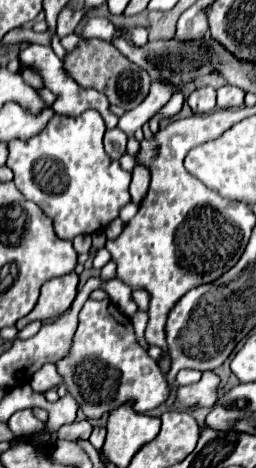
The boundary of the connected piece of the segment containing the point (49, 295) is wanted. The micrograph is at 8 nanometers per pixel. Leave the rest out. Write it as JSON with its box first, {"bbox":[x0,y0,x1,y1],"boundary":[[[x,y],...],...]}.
{"bbox":[16,272,78,330],"boundary":[[[70,272],[62,278],[52,278],[48,280],[42,290],[40,290],[40,298],[38,298],[38,304],[36,308],[20,318],[16,322],[16,328],[22,330],[26,324],[34,322],[34,320],[40,320],[40,322],[48,322],[52,318],[58,318],[60,314],[64,314],[70,304],[74,302],[76,298],[76,288],[78,288],[78,274],[76,272]]]}

